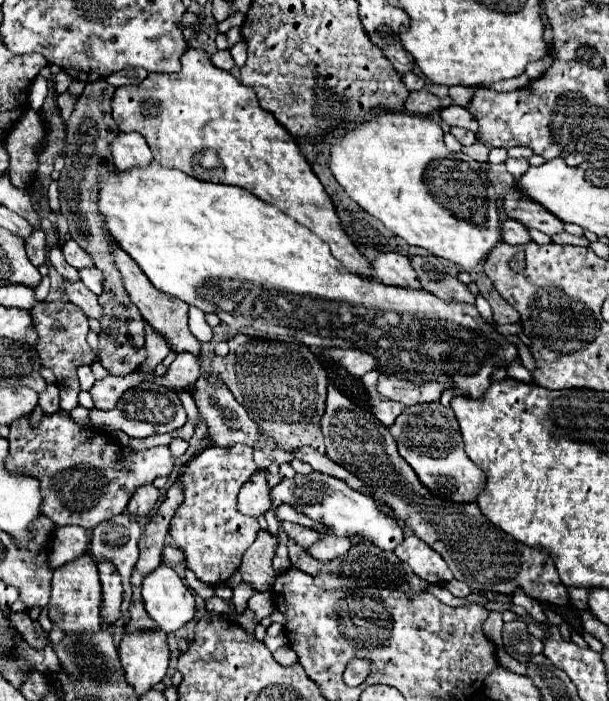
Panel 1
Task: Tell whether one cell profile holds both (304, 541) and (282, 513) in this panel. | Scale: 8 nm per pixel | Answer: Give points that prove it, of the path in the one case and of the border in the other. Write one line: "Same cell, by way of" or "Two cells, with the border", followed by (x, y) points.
Two cells, with the border (282, 522), (289, 521), (307, 528), (311, 528), (312, 531), (317, 531), (320, 535), (322, 535)

